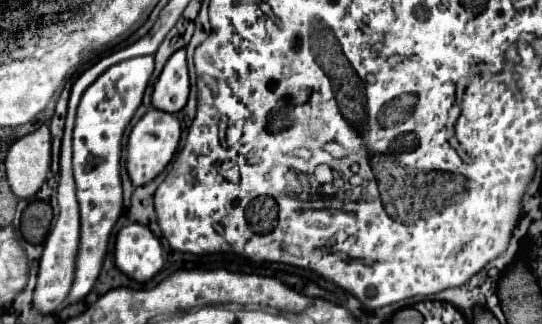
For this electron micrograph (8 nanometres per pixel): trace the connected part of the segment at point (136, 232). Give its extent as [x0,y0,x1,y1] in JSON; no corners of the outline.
[115,223,163,283]

